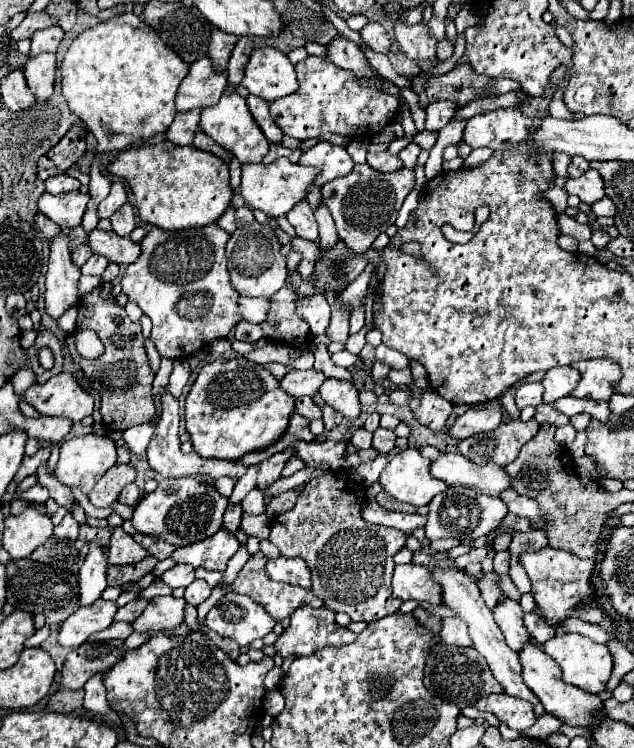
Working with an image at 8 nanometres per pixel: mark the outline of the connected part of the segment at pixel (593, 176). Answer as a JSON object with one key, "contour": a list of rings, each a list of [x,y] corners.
{"contour":[[[588,169],[582,177],[578,179],[568,179],[566,187],[564,187],[570,195],[578,195],[584,203],[592,205],[596,201],[600,201],[606,195],[606,187],[602,183],[602,177],[598,175],[596,169]]]}

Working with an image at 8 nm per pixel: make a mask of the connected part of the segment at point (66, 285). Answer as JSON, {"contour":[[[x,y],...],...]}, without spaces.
{"contour":[[[62,233],[50,243],[50,263],[46,273],[46,313],[60,319],[64,311],[78,305],[80,269],[70,259],[68,239]]]}

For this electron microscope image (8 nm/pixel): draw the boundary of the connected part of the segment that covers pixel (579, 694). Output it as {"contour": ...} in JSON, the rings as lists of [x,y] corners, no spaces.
{"contour":[[[528,641],[522,647],[522,651],[518,651],[518,657],[520,657],[520,663],[522,663],[522,679],[524,679],[524,683],[540,699],[546,713],[566,721],[566,725],[572,725],[572,727],[594,727],[598,723],[602,701],[596,695],[592,695],[588,691],[582,691],[580,687],[566,685],[560,679],[560,667],[536,643]]]}

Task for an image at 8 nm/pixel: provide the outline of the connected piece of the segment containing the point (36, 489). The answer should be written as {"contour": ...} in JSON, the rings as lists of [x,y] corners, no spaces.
{"contour":[[[36,483],[34,487],[30,487],[24,495],[22,495],[24,499],[30,499],[30,501],[38,501],[38,503],[44,503],[46,499],[48,499],[48,491],[40,485],[40,483]]]}

